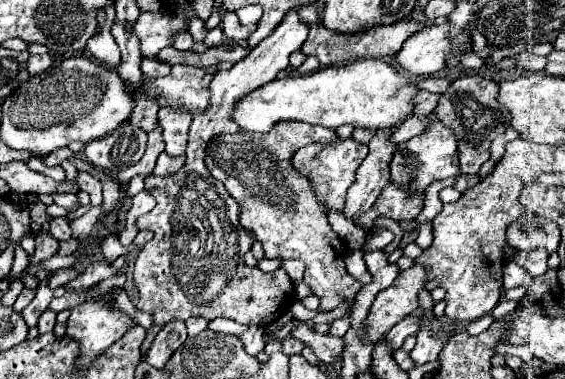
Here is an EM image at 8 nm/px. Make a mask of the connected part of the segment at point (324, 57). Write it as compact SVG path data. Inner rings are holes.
M317 19L307 21L309 23L309 37L303 43L301 51L305 55L313 55L319 59L319 63L323 67L331 67L331 65L343 65L349 63L353 59L367 59L367 57L385 57L385 55L395 55L401 51L403 43L419 33L421 29L425 29L423 21L415 21L415 19L405 19L401 23L395 23L393 27L375 27L373 31L365 31L365 35L337 35L335 31L329 31L327 27L323 27Z

